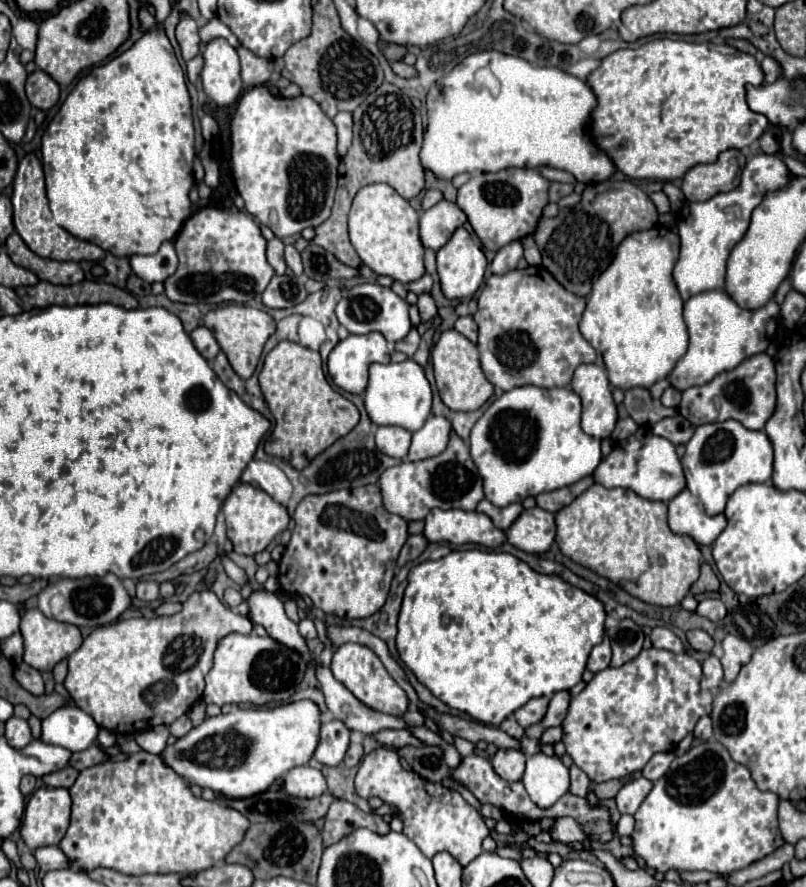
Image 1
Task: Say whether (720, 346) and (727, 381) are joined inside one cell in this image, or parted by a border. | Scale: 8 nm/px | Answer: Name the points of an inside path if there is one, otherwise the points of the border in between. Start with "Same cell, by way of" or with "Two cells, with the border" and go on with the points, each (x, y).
Two cells, with the border (689, 388), (704, 386), (704, 384), (711, 382), (718, 374), (734, 370), (735, 367), (738, 367), (748, 358), (762, 353)

